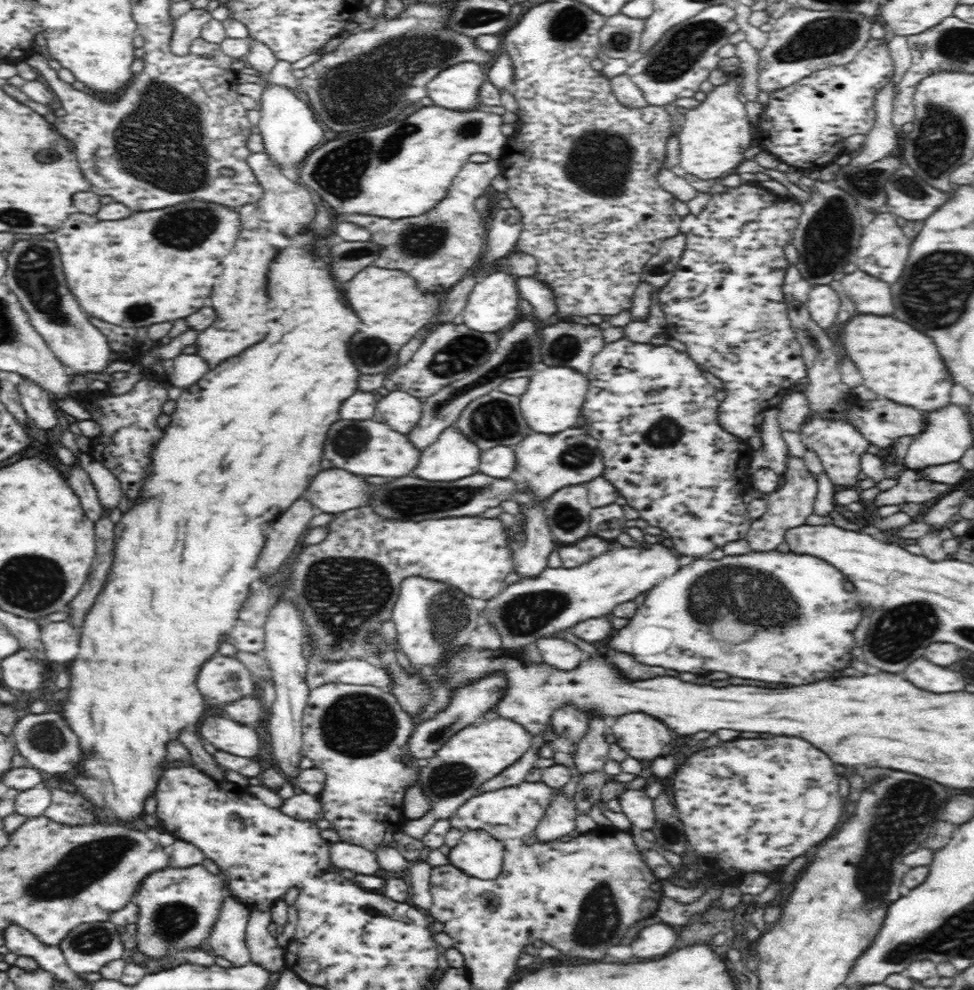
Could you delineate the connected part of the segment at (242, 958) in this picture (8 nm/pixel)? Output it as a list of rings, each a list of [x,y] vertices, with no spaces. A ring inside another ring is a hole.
[[[225,896],[220,902],[220,912],[216,914],[216,920],[210,928],[210,938],[206,938],[205,947],[214,956],[222,956],[232,964],[232,966],[244,966],[251,961],[250,952],[245,941],[246,924],[248,924],[250,909],[236,901],[234,897]]]

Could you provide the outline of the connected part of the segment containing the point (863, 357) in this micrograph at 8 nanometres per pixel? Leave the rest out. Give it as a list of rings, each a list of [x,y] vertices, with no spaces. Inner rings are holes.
[[[874,314],[854,316],[840,331],[847,358],[856,364],[864,378],[864,386],[872,392],[921,411],[938,410],[950,404],[952,378],[948,378],[948,370],[940,360],[932,338],[892,316]]]

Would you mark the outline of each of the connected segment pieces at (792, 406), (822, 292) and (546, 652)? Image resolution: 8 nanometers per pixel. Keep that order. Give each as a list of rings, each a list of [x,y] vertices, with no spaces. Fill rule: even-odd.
[[[800,388],[791,389],[778,407],[778,422],[781,430],[800,432],[802,423],[808,420],[808,402]]]
[[[816,285],[808,292],[808,310],[811,317],[824,330],[830,330],[837,322],[840,299],[830,285]]]
[[[541,638],[538,644],[540,654],[546,664],[558,668],[558,670],[574,670],[580,666],[582,650],[574,646],[572,642],[560,640],[560,638]]]

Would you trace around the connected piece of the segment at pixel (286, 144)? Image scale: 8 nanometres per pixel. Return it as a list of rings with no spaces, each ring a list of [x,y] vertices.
[[[271,82],[263,83],[264,89],[260,97],[260,120],[259,120],[259,133],[263,138],[263,148],[274,162],[282,164],[281,168],[288,168],[290,165],[297,165],[303,162],[304,158],[322,142],[322,134],[324,130],[320,128],[322,124],[311,109],[308,101],[303,95],[294,95],[292,89],[286,86],[279,86]]]

